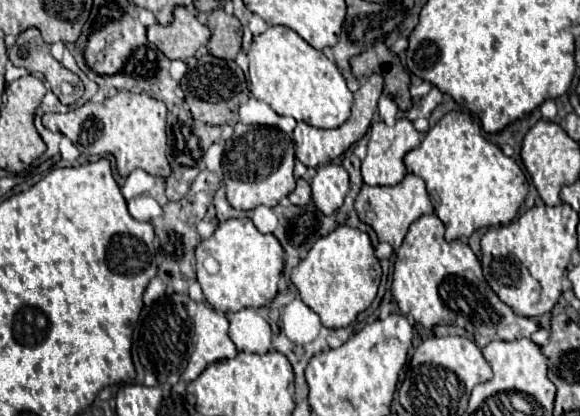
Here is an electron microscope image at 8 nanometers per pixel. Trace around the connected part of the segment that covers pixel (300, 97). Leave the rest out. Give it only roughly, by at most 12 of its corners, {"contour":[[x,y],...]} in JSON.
{"contour":[[287,26],[255,36],[251,94],[339,128],[353,94],[333,60]]}

